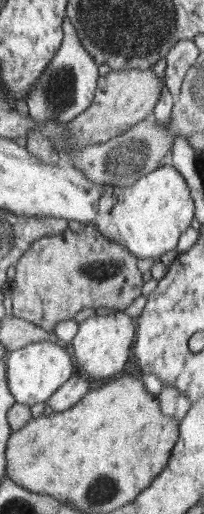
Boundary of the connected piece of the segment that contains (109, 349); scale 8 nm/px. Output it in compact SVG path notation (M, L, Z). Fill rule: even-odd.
M113 309L97 312L79 323L78 332L70 346L80 372L101 383L112 375L119 374L128 365L133 339L135 339L135 325L132 318L121 310Z

